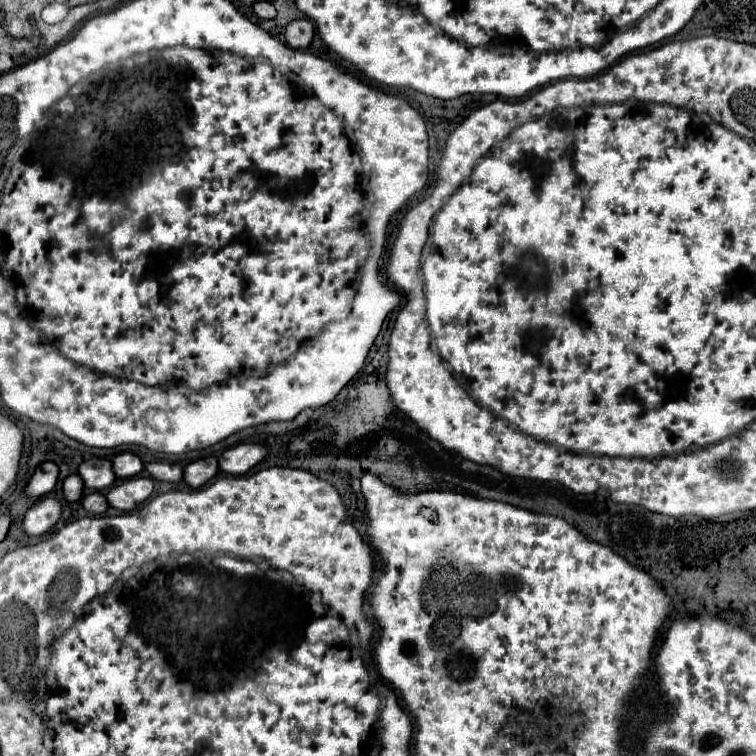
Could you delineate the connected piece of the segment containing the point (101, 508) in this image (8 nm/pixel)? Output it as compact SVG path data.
M90 492L82 498L82 506L86 512L90 514L104 514L108 510L108 502L104 498L104 494L100 492Z

